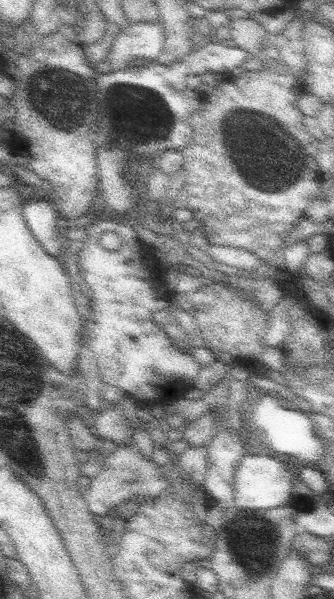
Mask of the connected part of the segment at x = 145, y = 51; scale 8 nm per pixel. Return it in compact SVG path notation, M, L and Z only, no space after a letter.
M158 18L156 22L142 22L142 24L130 24L128 28L120 30L112 42L110 56L106 62L110 62L112 72L126 70L130 60L144 58L148 62L154 62L164 46L164 24Z

